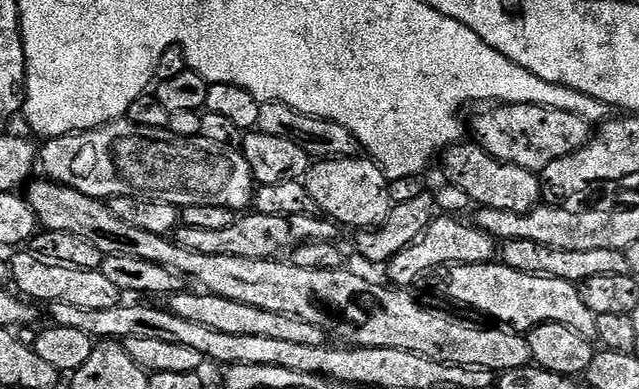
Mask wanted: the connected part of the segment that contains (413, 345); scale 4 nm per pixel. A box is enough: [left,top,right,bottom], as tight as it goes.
[27,176,533,372]

